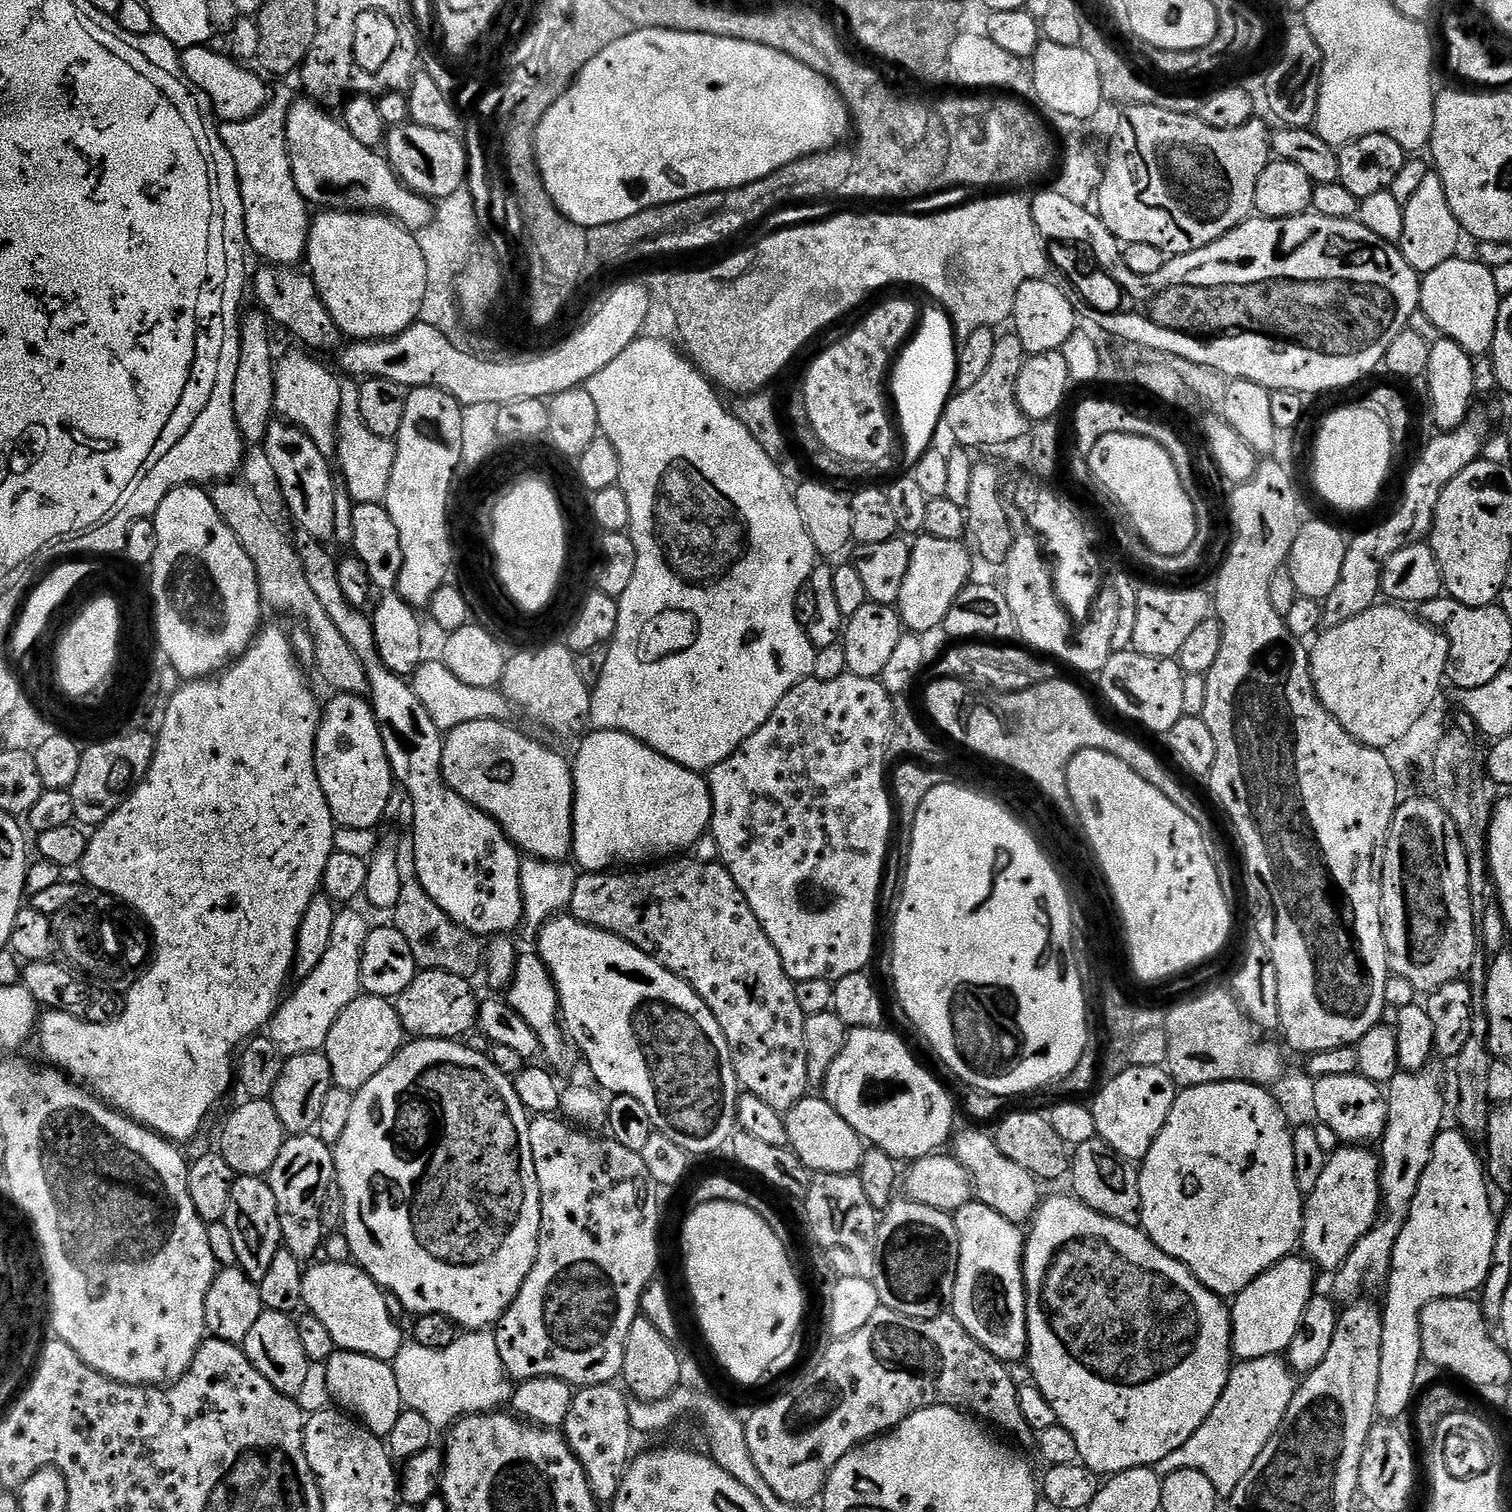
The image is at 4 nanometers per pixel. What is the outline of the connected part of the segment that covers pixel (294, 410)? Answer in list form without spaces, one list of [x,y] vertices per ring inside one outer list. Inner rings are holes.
[[[299,351],[288,352],[284,360],[276,360],[276,412],[288,423],[298,426],[306,435],[314,438],[314,446],[318,446],[324,456],[332,458],[336,455],[336,423],[338,410],[342,406],[341,377],[335,376],[326,365],[319,364],[315,355]]]

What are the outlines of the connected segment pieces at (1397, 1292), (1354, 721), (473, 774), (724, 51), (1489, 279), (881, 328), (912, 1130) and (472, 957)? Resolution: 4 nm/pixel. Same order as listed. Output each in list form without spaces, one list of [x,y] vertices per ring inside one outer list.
[[[1459,1130],[1441,1131],[1434,1142],[1430,1162],[1418,1182],[1406,1226],[1398,1234],[1398,1242],[1392,1251],[1392,1266],[1386,1277],[1388,1293],[1382,1299],[1382,1366],[1378,1366],[1378,1402],[1376,1415],[1381,1421],[1396,1422],[1404,1411],[1411,1409],[1417,1395],[1416,1375],[1424,1360],[1424,1351],[1420,1348],[1420,1315],[1430,1302],[1445,1300],[1455,1296],[1467,1297],[1468,1292],[1483,1288],[1490,1274],[1490,1262],[1494,1258],[1496,1241],[1497,1213],[1492,1213],[1492,1200],[1488,1197],[1489,1181],[1482,1156],[1475,1152],[1473,1141]]]
[[[1396,602],[1377,603],[1375,608],[1366,610],[1366,614],[1358,614],[1358,618],[1342,622],[1342,626],[1327,629],[1316,642],[1310,648],[1310,667],[1317,698],[1357,742],[1371,748],[1383,750],[1405,737],[1430,702],[1441,695],[1443,688],[1440,687],[1446,684],[1448,639],[1421,620],[1415,611]]]
[[[479,719],[447,733],[440,758],[441,775],[460,797],[495,818],[523,853],[549,862],[565,861],[571,855],[573,836],[571,763],[510,725]]]
[[[636,28],[634,32],[626,34],[624,38],[614,41],[613,44],[606,46],[598,55],[592,58],[591,61],[576,76],[571,87],[561,91],[557,95],[555,102],[546,110],[545,116],[541,120],[541,124],[536,130],[536,161],[540,166],[540,177],[542,178],[546,190],[550,194],[550,198],[558,206],[558,210],[562,210],[562,214],[566,214],[566,218],[570,218],[574,223],[581,224],[586,230],[597,228],[598,226],[606,226],[614,222],[622,222],[626,218],[630,218],[634,214],[642,214],[642,210],[653,208],[654,206],[666,206],[670,202],[678,202],[686,198],[694,198],[702,196],[705,198],[711,197],[711,192],[720,192],[719,194],[727,194],[733,192],[735,188],[746,186],[750,182],[758,182],[762,178],[766,178],[770,174],[774,174],[778,170],[782,170],[788,164],[793,164],[799,160],[804,160],[808,156],[815,155],[816,152],[826,151],[830,148],[835,148],[841,143],[840,140],[850,132],[850,109],[847,100],[840,94],[839,88],[832,83],[831,79],[823,72],[816,72],[810,66],[798,62],[790,54],[774,50],[770,46],[762,46],[754,42],[742,42],[734,38],[722,38],[714,34],[706,33],[690,33],[690,32],[675,32],[670,29],[648,29]]]
[[[1452,257],[1423,275],[1419,309],[1438,326],[1441,335],[1458,342],[1469,355],[1487,355],[1492,349],[1502,297],[1494,282],[1494,270],[1477,259],[1462,257]]]
[[[892,300],[874,309],[845,340],[830,345],[809,366],[802,385],[806,414],[810,414],[810,426],[814,426],[814,434],[818,434],[826,450],[865,466],[891,454],[894,420],[886,399],[886,377],[894,353],[913,335],[917,324],[918,312],[916,316],[910,301]]]
[[[853,1028],[848,1033],[846,1042],[842,1046],[842,1054],[838,1054],[838,1058],[834,1058],[834,1062],[830,1066],[830,1070],[826,1074],[822,1085],[823,1099],[829,1101],[834,1106],[836,1113],[842,1118],[846,1118],[846,1122],[850,1122],[850,1126],[860,1135],[860,1139],[867,1142],[873,1148],[881,1148],[887,1156],[891,1156],[897,1162],[911,1162],[921,1160],[924,1156],[930,1156],[941,1151],[940,1148],[944,1143],[951,1141],[954,1136],[956,1124],[956,1108],[952,1105],[952,1100],[948,1097],[948,1092],[912,1057],[910,1049],[904,1045],[904,1040],[894,1033],[888,1032],[884,1028]]]
[[[404,882],[398,902],[391,911],[392,923],[402,938],[406,938],[417,969],[442,970],[446,974],[458,974],[465,978],[481,975],[486,959],[486,948],[481,937],[455,924],[450,914],[446,914],[446,910],[442,910],[442,906],[438,906],[438,902],[434,902],[434,898],[430,898],[420,884]]]

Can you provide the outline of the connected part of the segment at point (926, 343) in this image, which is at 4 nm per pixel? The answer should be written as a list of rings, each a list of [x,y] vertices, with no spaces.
[[[937,310],[928,312],[925,316],[923,313],[918,331],[907,341],[906,347],[895,361],[890,376],[890,396],[894,401],[899,431],[900,428],[904,431],[904,448],[908,451],[909,461],[919,460],[923,452],[933,447],[932,435],[935,434],[936,427],[941,427],[944,407],[954,392],[957,351],[958,341],[952,331],[952,322],[948,319],[947,312]]]

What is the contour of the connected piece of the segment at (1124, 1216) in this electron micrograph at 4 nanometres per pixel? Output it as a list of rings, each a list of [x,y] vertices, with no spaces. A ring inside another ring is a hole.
[[[1097,1138],[1075,1145],[1070,1156],[1071,1180],[1071,1195],[1090,1206],[1090,1210],[1123,1224],[1139,1225],[1140,1174],[1137,1165],[1119,1156],[1105,1140]]]

